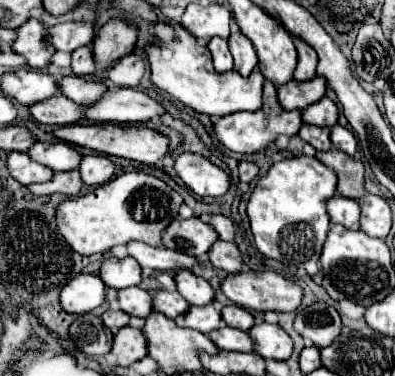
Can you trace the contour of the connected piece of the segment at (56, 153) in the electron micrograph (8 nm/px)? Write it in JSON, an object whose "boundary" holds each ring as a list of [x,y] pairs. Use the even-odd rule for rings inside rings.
{"boundary":[[[36,142],[34,146],[30,146],[30,150],[26,154],[32,156],[34,162],[44,164],[54,172],[72,170],[80,162],[80,154],[76,152],[76,148],[66,142],[54,142],[54,144]]]}

